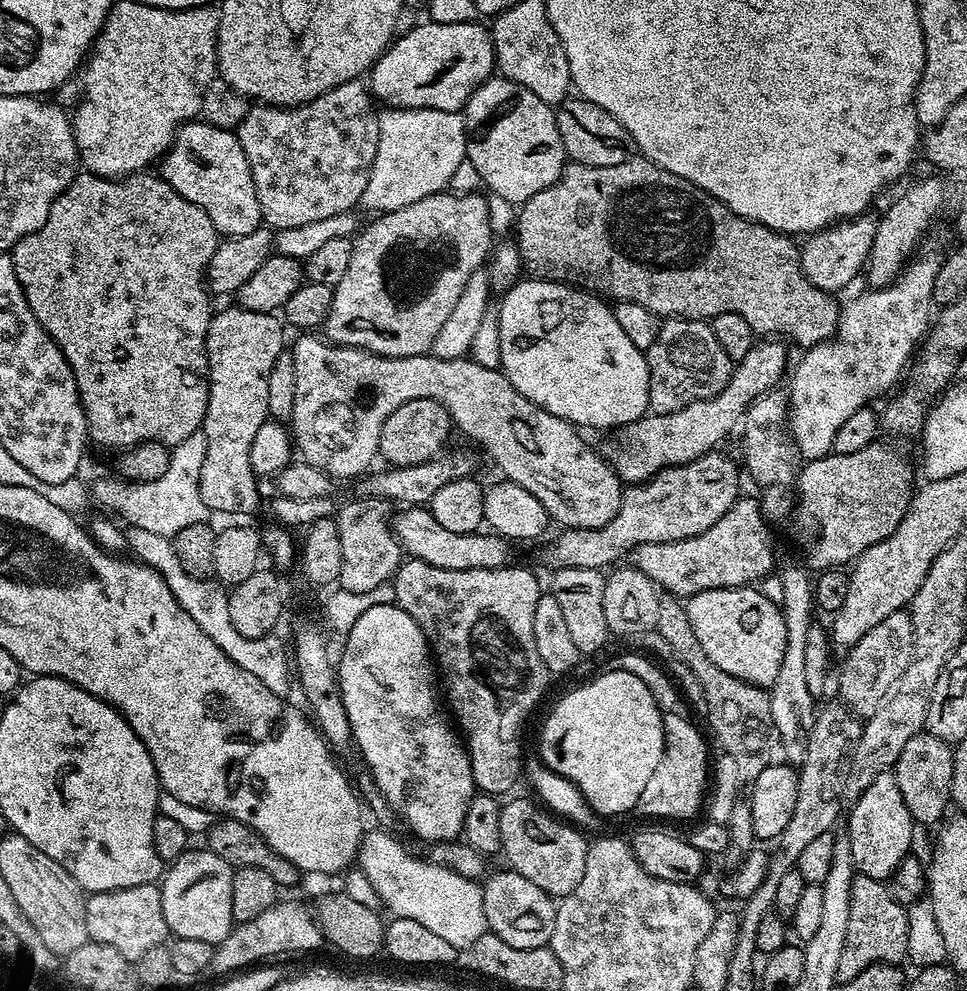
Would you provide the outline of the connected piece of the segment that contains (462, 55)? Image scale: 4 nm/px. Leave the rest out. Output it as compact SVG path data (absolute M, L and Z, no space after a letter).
M480 22L417 23L409 32L397 35L370 69L370 91L389 108L433 108L460 112L477 87L496 68L492 34Z

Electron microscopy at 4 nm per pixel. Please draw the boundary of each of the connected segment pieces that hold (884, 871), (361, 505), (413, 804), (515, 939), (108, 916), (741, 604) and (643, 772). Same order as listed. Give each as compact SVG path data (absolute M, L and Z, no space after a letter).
M891 771L878 774L851 807L846 835L852 851L852 867L859 875L887 881L898 862L909 855L914 827L910 810L906 810L906 802L902 802L895 775Z
M352 498L337 511L334 519L342 542L342 574L339 587L346 592L366 594L389 583L402 563L402 549L390 523L389 505L380 498Z
M393 602L375 604L370 606L370 610L358 614L354 626L350 626L343 640L344 653L340 660L338 656L338 687L350 718L355 747L368 763L365 764L367 771L371 772L381 794L388 799L393 813L408 823L409 830L418 839L455 841L463 833L466 806L470 806L477 787L472 781L472 760L468 756L468 749L462 743L457 729L450 723L442 707L441 697L440 700L436 697L438 676L424 632L418 622L406 614L406 610Z
M511 870L503 871L494 873L492 877L489 875L482 884L487 931L502 938L506 946L518 946L518 950L549 947L554 934L557 901L534 886L530 878L522 878L522 874Z
M156 884L130 886L126 890L110 890L109 892L93 892L86 899L86 930L88 939L102 942L106 946L114 946L122 958L135 962L146 954L146 950L154 950L154 946L164 944L170 933L166 926L166 914L162 914L162 894Z
M749 586L699 592L687 597L686 607L695 637L719 669L742 682L771 689L782 667L782 654L786 654L786 622L779 603Z
M609 670L597 680L568 692L552 708L552 713L544 720L544 729L540 732L540 749L538 755L544 763L558 774L562 774L590 802L597 817L620 816L637 807L646 782L650 782L654 770L664 749L664 717L656 700L642 686L639 678L629 672Z

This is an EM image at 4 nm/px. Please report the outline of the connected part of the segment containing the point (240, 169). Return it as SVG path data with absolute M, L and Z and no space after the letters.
M189 122L176 133L159 168L159 175L174 186L182 198L206 210L221 237L250 234L261 227L260 203L250 174L250 162L235 131L203 122Z

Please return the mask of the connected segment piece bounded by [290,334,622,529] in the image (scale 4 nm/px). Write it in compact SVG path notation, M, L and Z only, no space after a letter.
M316 334L297 336L300 337L296 345L290 348L294 366L294 410L290 435L302 459L315 468L321 468L326 475L333 478L363 477L373 467L372 459L377 459L386 418L390 418L398 406L406 406L406 402L433 400L447 410L457 429L461 428L474 443L481 444L492 455L493 462L504 471L501 473L507 479L522 486L522 490L530 490L530 494L546 506L549 521L556 523L557 520L561 529L600 528L618 514L622 481L615 467L609 461L607 464L580 437L583 435L576 425L554 418L554 414L542 410L542 406L530 402L530 398L522 398L500 368L487 368L463 356L453 360L443 360L431 354L390 358L364 348L347 348L345 344L325 342Z

